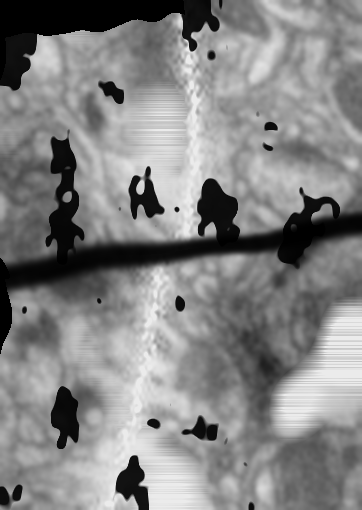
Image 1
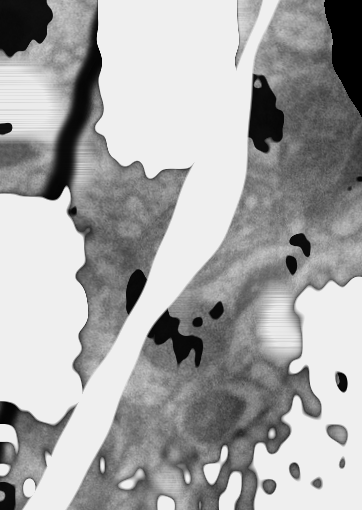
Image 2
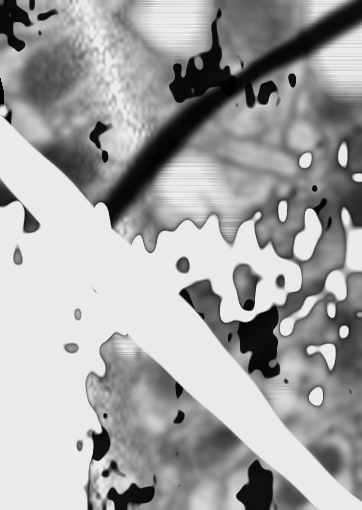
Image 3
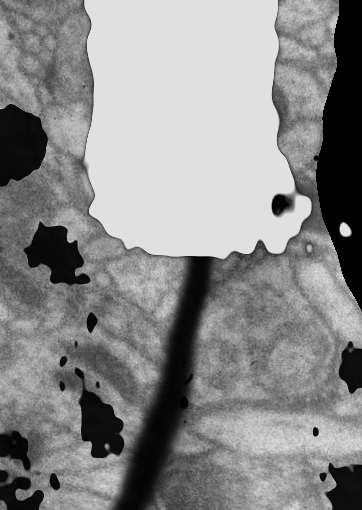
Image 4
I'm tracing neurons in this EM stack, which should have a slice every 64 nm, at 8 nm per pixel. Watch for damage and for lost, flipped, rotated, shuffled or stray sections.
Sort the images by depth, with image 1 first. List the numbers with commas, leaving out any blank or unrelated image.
1, 3, 4, 2

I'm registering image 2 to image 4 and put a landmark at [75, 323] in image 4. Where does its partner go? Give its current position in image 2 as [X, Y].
[279, 243]

